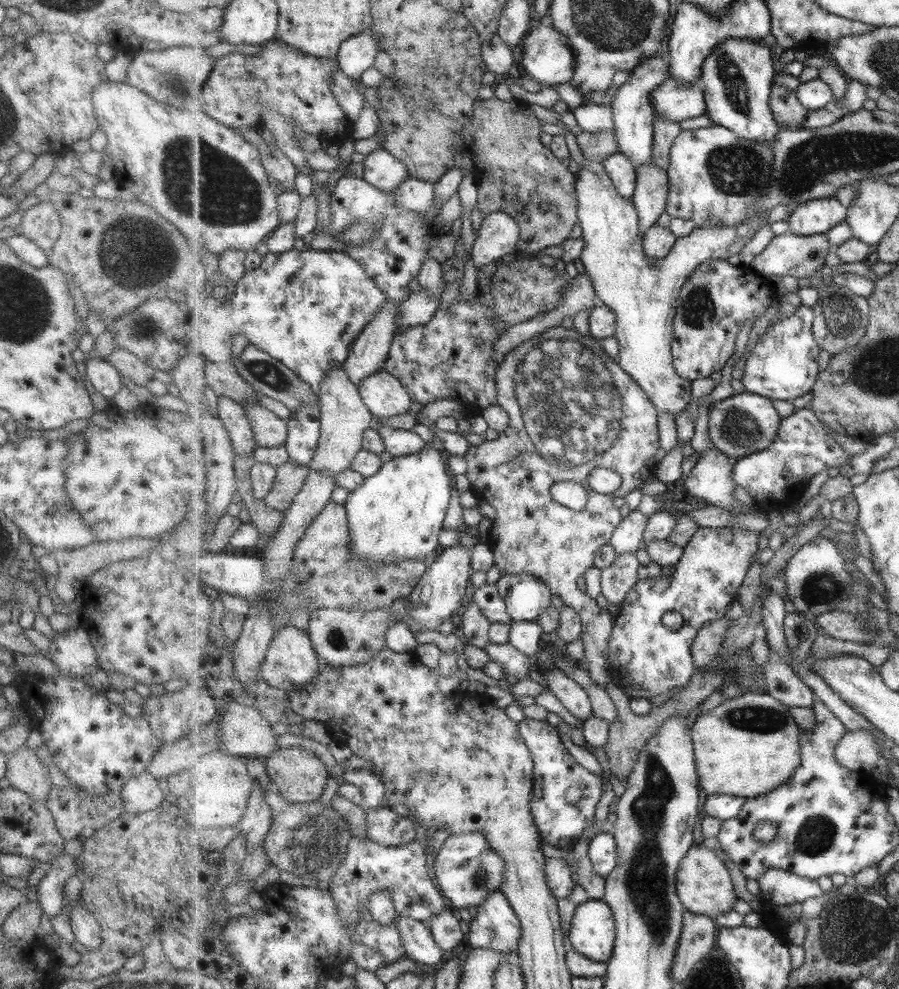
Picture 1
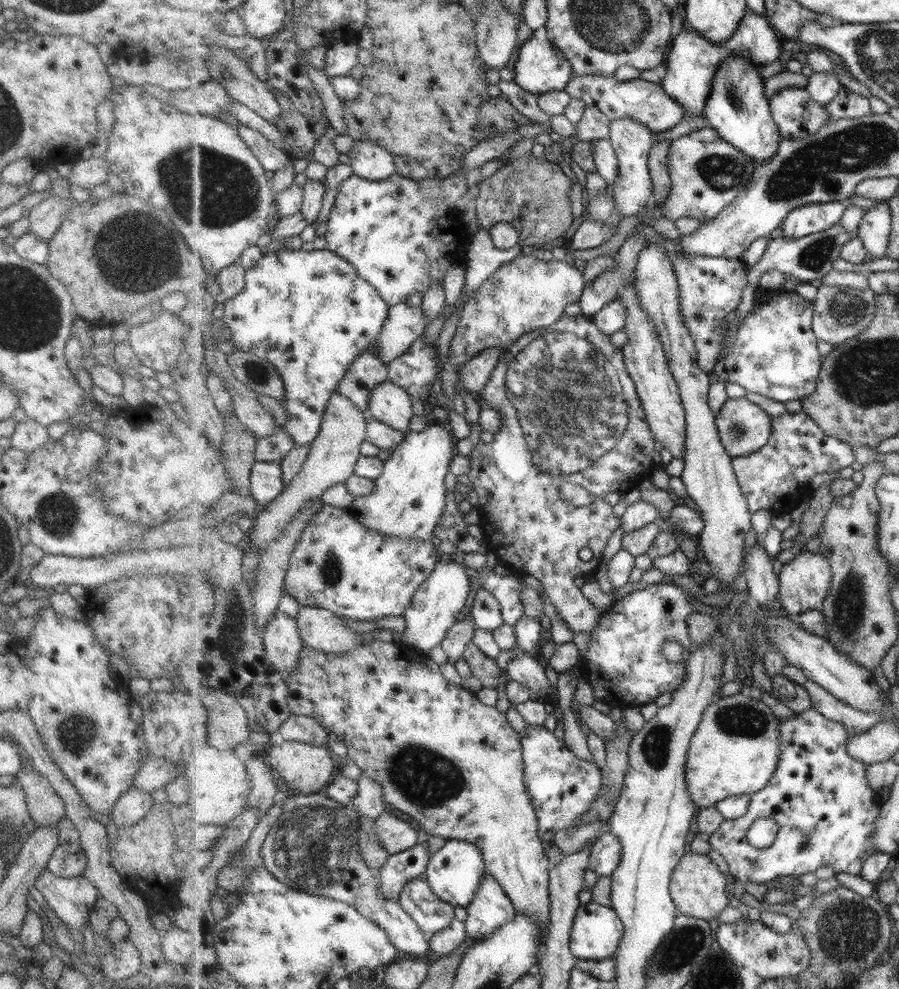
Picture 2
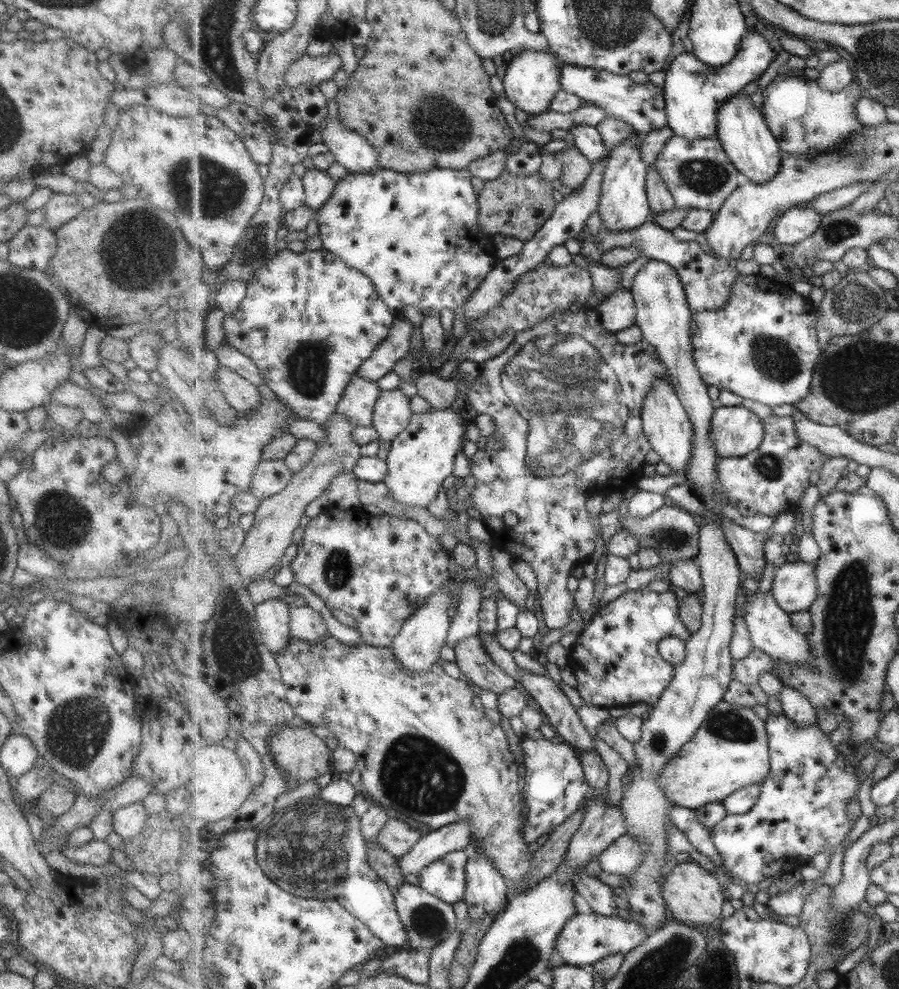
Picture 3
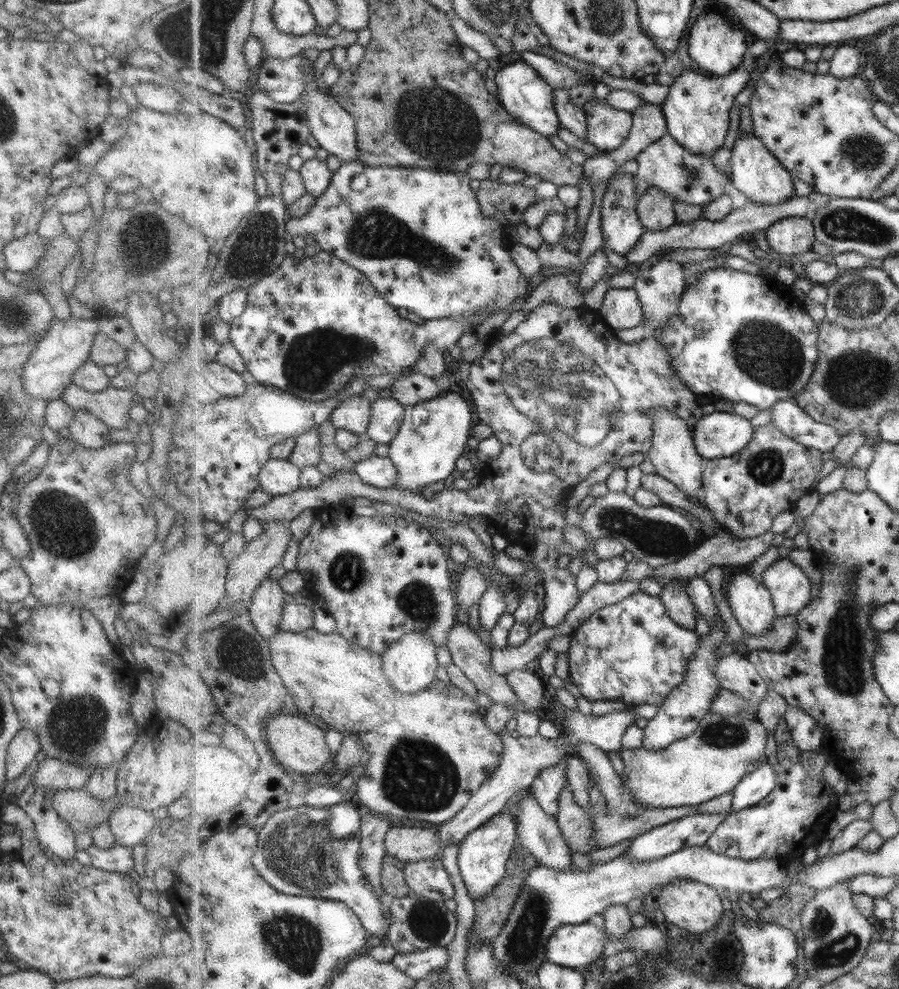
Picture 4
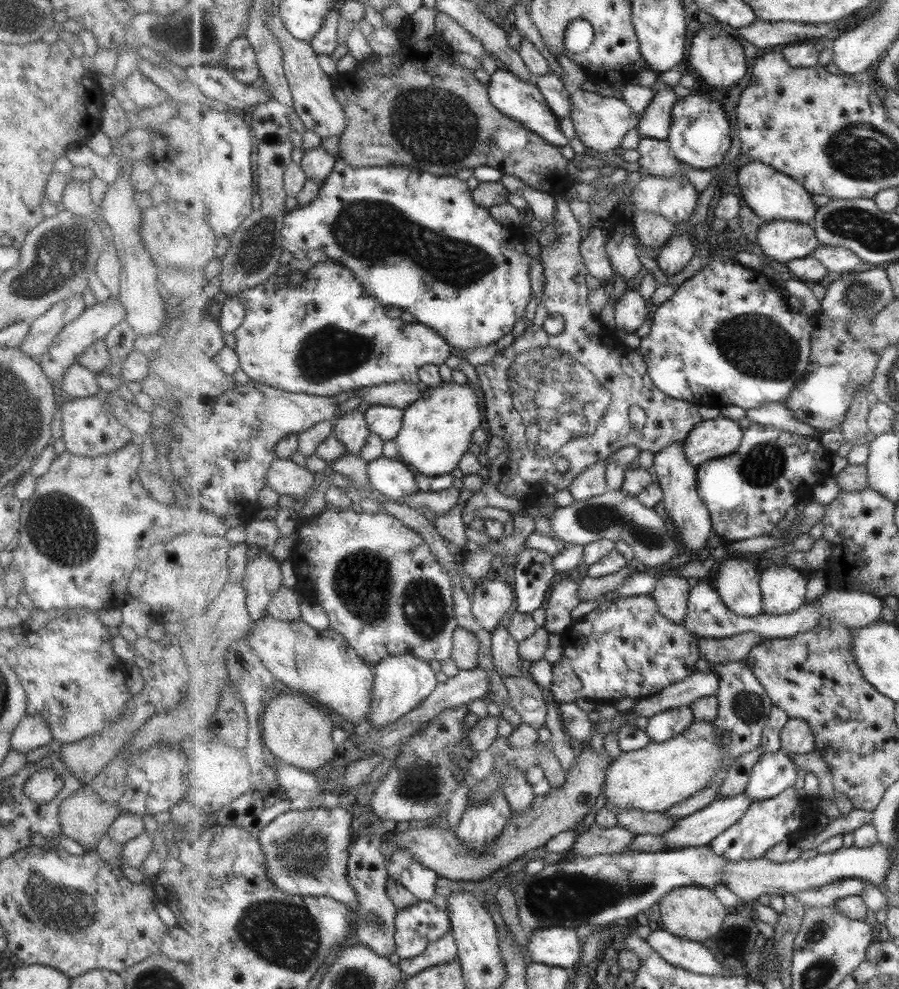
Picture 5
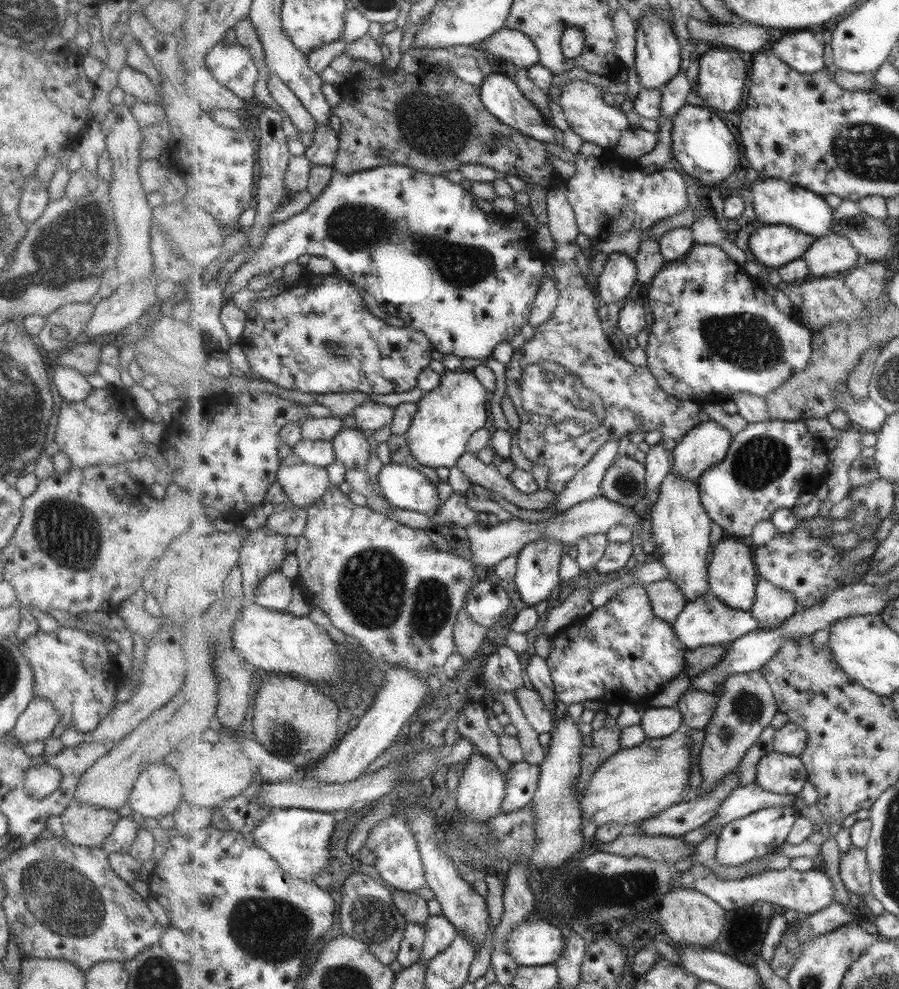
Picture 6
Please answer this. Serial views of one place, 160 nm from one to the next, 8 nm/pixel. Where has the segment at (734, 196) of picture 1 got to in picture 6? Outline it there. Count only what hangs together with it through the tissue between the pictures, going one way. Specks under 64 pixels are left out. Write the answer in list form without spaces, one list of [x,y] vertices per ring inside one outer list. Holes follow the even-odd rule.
[[[631,127],[623,132],[623,138],[615,150],[623,160],[632,163],[637,162],[644,154],[653,152],[655,146],[657,146],[657,134],[643,128]]]

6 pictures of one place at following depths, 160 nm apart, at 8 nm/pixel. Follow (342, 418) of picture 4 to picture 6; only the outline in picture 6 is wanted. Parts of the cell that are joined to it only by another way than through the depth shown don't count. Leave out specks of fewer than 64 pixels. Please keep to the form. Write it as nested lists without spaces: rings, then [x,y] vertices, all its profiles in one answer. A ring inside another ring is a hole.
[[[359,428],[344,429],[334,438],[334,451],[336,458],[346,470],[367,470],[367,464],[371,460],[371,444]]]

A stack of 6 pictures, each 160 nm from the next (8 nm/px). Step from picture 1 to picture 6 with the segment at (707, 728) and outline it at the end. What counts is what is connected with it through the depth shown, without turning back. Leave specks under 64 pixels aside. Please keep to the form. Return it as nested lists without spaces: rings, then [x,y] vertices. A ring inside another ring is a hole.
[[[685,724],[673,734],[665,738],[647,738],[640,745],[630,749],[621,749],[609,758],[603,766],[595,772],[590,785],[580,800],[582,817],[594,823],[596,828],[601,828],[610,822],[625,826],[626,831],[636,828],[643,820],[659,816],[666,808],[681,803],[681,793],[689,784],[689,770],[691,770],[691,741],[685,735],[689,726]]]

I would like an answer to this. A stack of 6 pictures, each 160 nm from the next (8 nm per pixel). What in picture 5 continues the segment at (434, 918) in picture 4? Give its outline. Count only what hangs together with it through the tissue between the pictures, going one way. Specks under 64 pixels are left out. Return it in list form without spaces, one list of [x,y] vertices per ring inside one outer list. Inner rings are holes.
[[[430,901],[401,910],[397,917],[396,954],[402,959],[421,956],[427,947],[451,930],[448,912]]]

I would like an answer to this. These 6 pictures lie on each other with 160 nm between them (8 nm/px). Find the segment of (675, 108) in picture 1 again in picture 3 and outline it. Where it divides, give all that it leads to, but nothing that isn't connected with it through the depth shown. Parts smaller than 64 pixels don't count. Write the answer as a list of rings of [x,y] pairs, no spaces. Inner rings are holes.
[[[572,64],[560,66],[562,90],[583,98],[587,104],[599,106],[609,118],[625,120],[637,134],[646,134],[656,129],[669,127],[667,104],[663,88],[650,82],[635,84],[629,76],[613,74],[607,70],[583,68]]]

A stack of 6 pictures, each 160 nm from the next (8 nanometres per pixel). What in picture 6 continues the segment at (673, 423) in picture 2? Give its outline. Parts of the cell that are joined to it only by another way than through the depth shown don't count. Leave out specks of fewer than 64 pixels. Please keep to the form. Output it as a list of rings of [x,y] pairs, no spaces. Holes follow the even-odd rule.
[[[674,467],[659,488],[659,499],[647,508],[647,516],[651,517],[654,542],[658,548],[656,554],[660,555],[656,559],[665,565],[671,575],[670,580],[681,589],[687,603],[695,602],[711,592],[707,558],[711,552],[713,520],[703,506],[699,484],[679,476],[674,472]]]

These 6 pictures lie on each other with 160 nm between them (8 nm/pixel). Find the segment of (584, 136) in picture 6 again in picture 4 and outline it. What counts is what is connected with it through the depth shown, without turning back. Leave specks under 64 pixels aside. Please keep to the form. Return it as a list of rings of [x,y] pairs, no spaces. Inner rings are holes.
[[[591,98],[582,106],[587,116],[586,142],[601,151],[617,151],[630,138],[634,114],[611,108],[605,100]]]

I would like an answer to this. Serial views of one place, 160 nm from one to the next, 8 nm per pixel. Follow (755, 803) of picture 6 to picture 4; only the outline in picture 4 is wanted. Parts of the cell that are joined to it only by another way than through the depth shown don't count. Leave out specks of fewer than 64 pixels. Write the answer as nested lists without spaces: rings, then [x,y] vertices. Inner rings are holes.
[[[733,808],[727,813],[713,814],[705,813],[687,815],[685,818],[675,820],[657,826],[639,836],[639,838],[632,839],[633,844],[629,847],[629,851],[625,853],[625,858],[631,858],[633,862],[645,862],[649,859],[660,859],[663,857],[675,854],[675,852],[682,850],[682,848],[692,848],[706,846],[707,841],[718,831],[719,826],[728,819],[728,816],[735,810]]]

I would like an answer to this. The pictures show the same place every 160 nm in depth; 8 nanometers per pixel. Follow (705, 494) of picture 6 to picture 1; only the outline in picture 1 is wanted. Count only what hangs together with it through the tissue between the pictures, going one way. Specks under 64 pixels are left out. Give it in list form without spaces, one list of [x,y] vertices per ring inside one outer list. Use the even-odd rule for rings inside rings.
[[[806,408],[797,409],[788,417],[782,418],[779,435],[765,450],[734,461],[735,482],[751,495],[754,505],[763,512],[789,509],[817,474],[849,464],[851,457],[843,446],[825,430],[824,422]]]

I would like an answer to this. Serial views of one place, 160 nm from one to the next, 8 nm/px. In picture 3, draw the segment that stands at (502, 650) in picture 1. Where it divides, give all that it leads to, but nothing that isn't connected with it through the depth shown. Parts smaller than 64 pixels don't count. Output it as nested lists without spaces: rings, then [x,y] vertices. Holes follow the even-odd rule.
[[[523,669],[522,677],[519,680],[520,687],[528,693],[529,697],[535,706],[539,707],[540,711],[545,714],[547,722],[552,728],[565,740],[575,747],[579,752],[588,752],[588,750],[595,750],[595,740],[593,735],[589,734],[589,730],[585,728],[585,724],[581,722],[581,716],[577,714],[575,706],[569,702],[567,694],[559,685],[555,684],[552,679],[543,675],[537,675],[527,672]]]

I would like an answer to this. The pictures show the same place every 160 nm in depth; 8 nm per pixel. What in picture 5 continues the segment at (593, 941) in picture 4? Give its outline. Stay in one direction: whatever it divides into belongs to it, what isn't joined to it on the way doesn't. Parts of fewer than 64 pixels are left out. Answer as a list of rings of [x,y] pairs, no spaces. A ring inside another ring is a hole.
[[[560,924],[542,928],[528,935],[528,954],[533,963],[560,966],[572,971],[580,962],[584,940],[579,940],[574,928]]]

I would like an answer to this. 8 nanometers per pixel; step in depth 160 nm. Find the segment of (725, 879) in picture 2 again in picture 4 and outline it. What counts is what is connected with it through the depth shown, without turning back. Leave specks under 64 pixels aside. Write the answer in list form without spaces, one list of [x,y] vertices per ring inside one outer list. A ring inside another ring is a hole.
[[[689,878],[674,880],[671,884],[663,886],[662,892],[657,898],[657,912],[659,917],[664,918],[668,923],[675,924],[683,930],[689,930],[693,934],[705,934],[709,932],[723,916],[722,895],[711,888],[708,884],[697,882]]]

